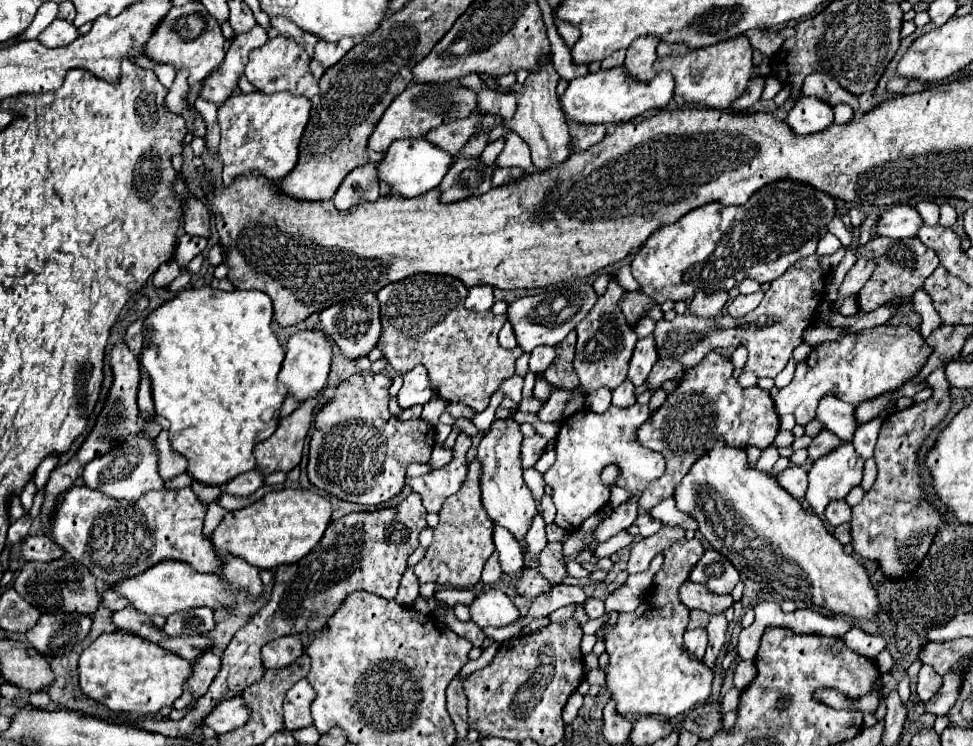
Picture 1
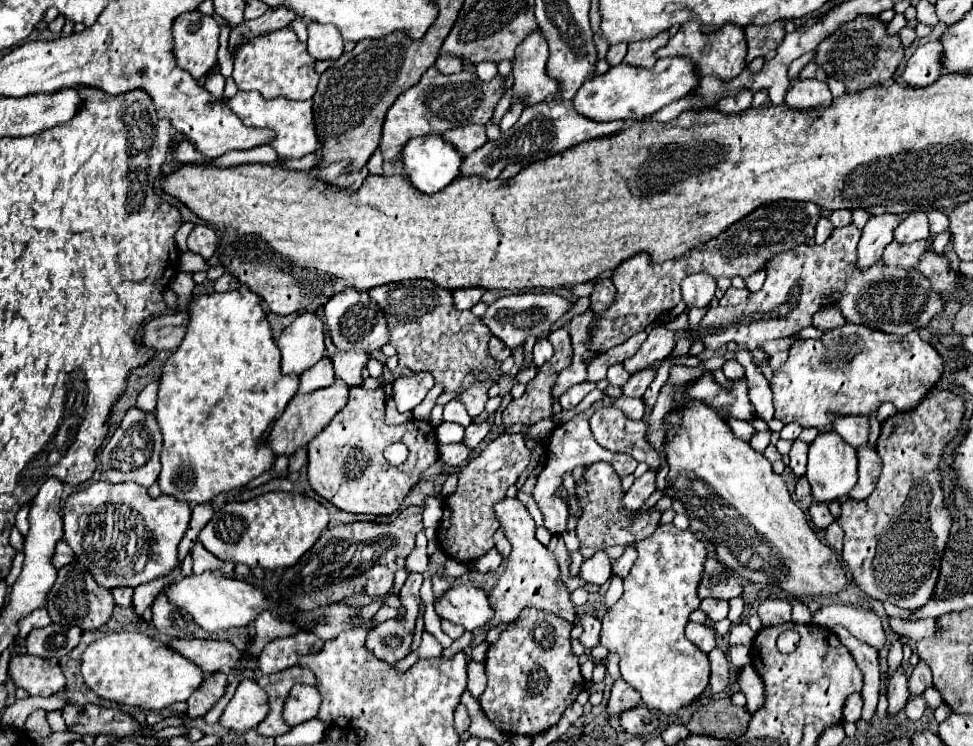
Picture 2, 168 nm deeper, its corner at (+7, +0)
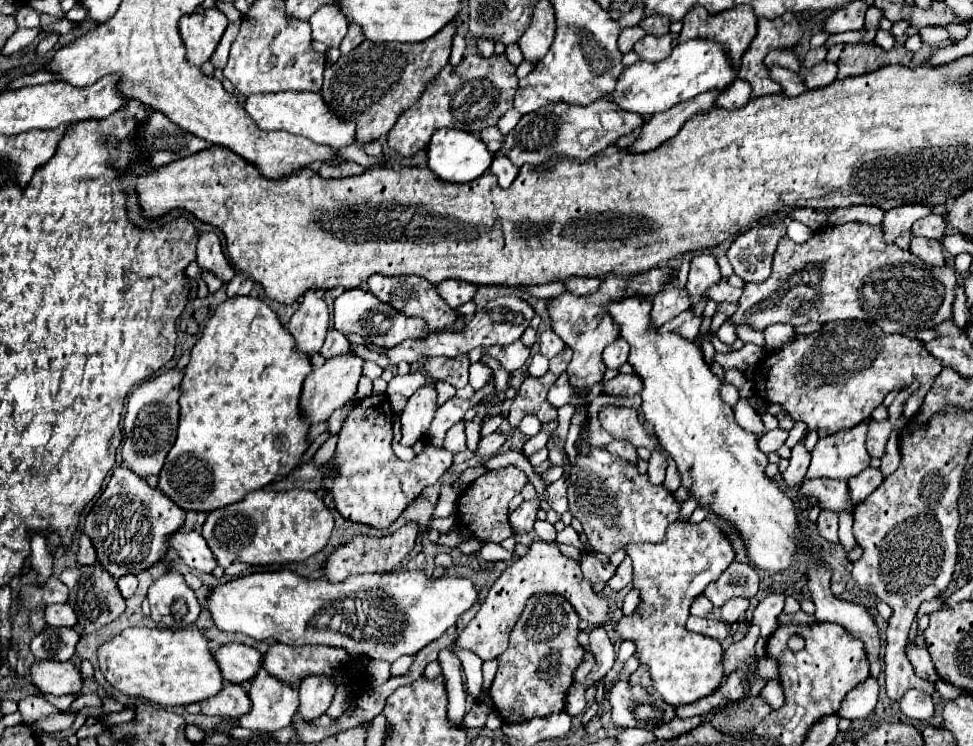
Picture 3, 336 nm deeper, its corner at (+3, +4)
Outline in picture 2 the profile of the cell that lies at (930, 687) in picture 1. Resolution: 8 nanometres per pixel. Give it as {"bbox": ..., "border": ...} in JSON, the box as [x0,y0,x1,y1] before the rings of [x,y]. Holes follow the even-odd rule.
{"bbox":[909,661,931,695],"border":[[[919,661],[915,667],[913,667],[913,673],[909,677],[909,691],[913,695],[923,695],[923,691],[927,687],[931,687],[931,669],[925,661]]]}

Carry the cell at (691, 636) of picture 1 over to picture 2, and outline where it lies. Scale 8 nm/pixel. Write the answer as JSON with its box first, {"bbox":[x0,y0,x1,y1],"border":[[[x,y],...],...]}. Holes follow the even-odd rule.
{"bbox":[685,621,717,653],"border":[[[689,621],[685,627],[685,635],[691,643],[695,643],[703,653],[709,653],[717,643],[715,643],[715,629],[701,625],[701,623],[693,623]]]}

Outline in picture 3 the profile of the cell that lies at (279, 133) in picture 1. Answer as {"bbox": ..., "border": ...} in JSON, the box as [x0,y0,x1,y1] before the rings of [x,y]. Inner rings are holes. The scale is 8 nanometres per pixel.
{"bbox":[245,93,355,149],"border":[[[273,93],[273,95],[253,95],[253,99],[247,99],[245,111],[249,117],[261,127],[261,129],[283,129],[293,135],[301,135],[305,139],[311,139],[313,143],[327,145],[333,149],[351,145],[355,141],[355,127],[353,123],[345,123],[337,119],[319,93]]]}

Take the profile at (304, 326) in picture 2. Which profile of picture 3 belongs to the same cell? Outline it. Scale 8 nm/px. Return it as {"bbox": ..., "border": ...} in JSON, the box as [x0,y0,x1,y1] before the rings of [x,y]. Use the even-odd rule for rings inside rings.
{"bbox":[289,291,329,355],"border":[[[307,291],[299,309],[289,321],[289,333],[295,339],[295,351],[313,355],[319,353],[329,327],[327,303],[315,293]]]}

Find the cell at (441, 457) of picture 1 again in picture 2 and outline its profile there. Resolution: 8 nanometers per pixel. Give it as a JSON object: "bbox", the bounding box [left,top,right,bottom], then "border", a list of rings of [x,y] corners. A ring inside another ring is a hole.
{"bbox":[439,443,473,467],"border":[[[451,443],[451,445],[439,445],[439,455],[445,463],[449,463],[451,467],[457,467],[461,463],[465,463],[471,457],[473,449],[463,447],[463,443]]]}

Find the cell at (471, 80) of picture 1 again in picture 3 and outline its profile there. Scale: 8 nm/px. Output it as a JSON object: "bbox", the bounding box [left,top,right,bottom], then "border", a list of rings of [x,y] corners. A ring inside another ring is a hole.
{"bbox":[449,35,465,65],"border":[[[455,35],[455,37],[453,37],[453,49],[451,49],[449,63],[451,63],[451,65],[457,65],[457,63],[463,59],[463,51],[465,51],[465,39],[463,39],[461,35]]]}

